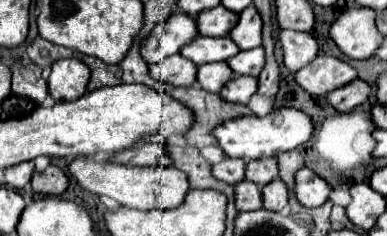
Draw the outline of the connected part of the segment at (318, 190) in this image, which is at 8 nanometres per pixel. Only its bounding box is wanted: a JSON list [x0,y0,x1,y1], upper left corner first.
[294,168,332,208]

